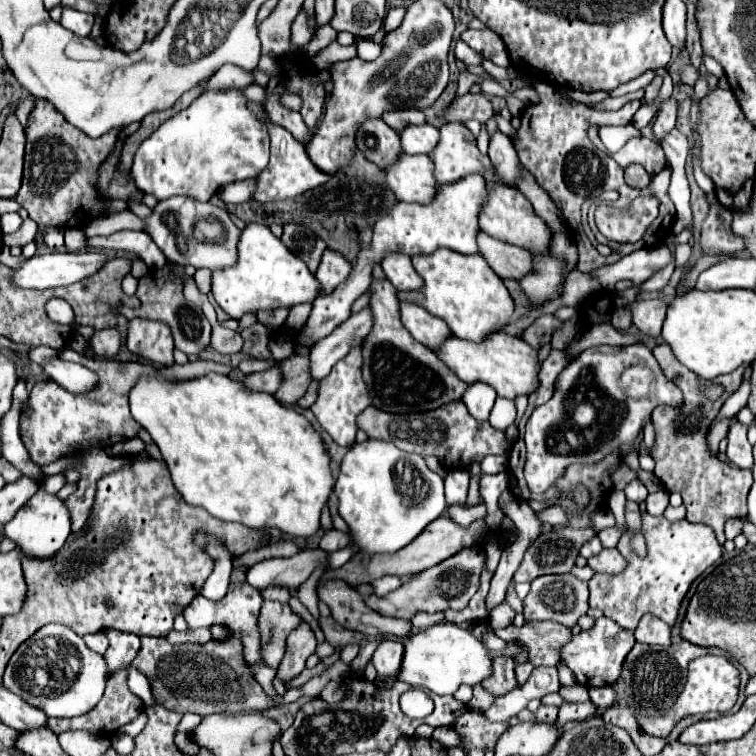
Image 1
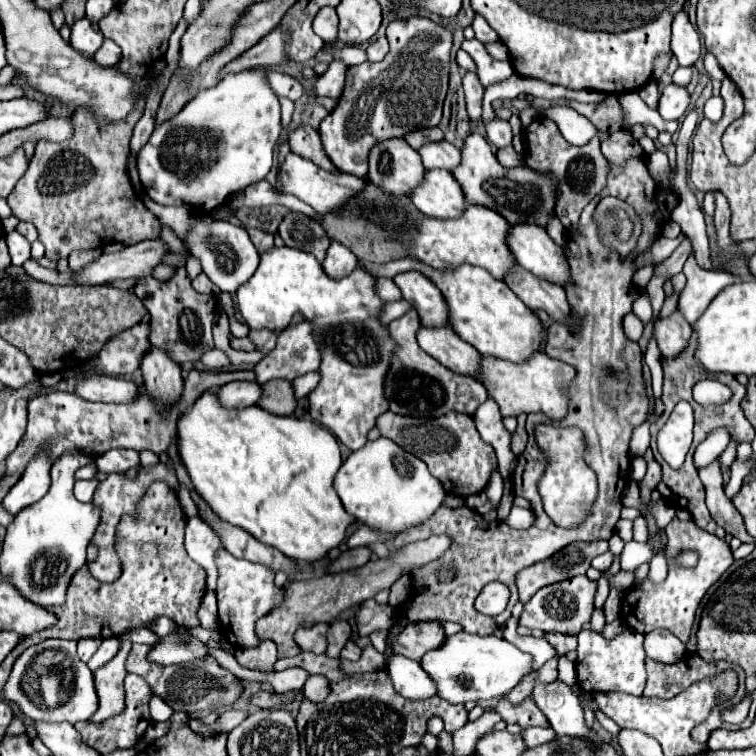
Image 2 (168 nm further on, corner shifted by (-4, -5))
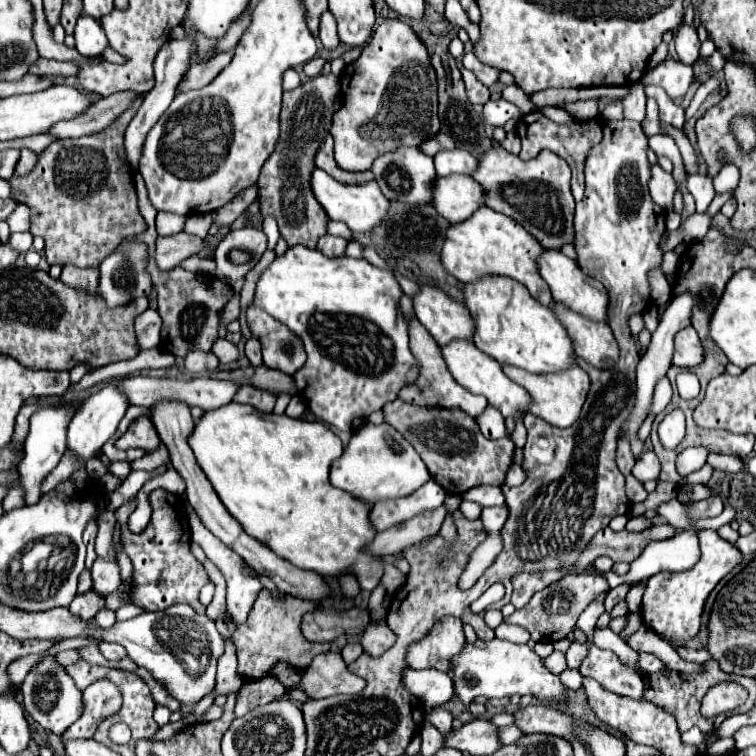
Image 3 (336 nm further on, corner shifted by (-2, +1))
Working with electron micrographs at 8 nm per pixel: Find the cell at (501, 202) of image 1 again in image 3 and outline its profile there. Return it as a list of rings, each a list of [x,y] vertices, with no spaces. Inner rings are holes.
[[[543,250],[541,256],[537,258],[537,272],[547,282],[549,290],[557,302],[563,302],[571,310],[575,310],[591,320],[607,320],[605,310],[607,310],[609,296],[607,296],[605,286],[601,282],[593,280],[591,276],[583,274],[581,268],[577,266],[577,262],[567,258],[565,254],[561,254],[561,250]]]

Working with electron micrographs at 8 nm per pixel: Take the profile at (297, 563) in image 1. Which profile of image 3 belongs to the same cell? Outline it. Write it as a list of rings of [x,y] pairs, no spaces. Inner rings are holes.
[[[442,505],[437,510],[429,510],[425,514],[419,514],[411,518],[409,522],[403,522],[399,526],[393,526],[385,532],[379,532],[365,550],[373,556],[387,556],[387,554],[399,554],[405,546],[421,542],[425,536],[431,536],[439,532],[443,518],[447,516],[447,508]]]

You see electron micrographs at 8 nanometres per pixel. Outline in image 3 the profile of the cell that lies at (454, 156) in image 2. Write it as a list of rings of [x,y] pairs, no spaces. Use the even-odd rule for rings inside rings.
[[[453,148],[453,150],[441,150],[435,154],[437,176],[471,174],[475,168],[477,168],[477,158],[473,158],[467,150]]]

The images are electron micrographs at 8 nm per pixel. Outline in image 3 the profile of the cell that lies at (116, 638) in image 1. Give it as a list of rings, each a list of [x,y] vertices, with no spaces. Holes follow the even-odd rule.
[[[99,678],[83,690],[85,710],[83,716],[65,730],[65,738],[93,738],[97,726],[119,712],[121,708],[121,690],[109,682],[109,678]]]

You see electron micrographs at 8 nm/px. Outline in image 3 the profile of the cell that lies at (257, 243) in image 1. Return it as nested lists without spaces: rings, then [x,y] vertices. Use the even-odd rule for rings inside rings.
[[[291,246],[261,272],[253,306],[259,306],[269,316],[283,322],[303,340],[307,362],[293,378],[299,394],[307,400],[309,410],[341,432],[353,434],[367,422],[369,414],[395,400],[405,382],[413,382],[417,378],[419,366],[409,350],[407,322],[399,310],[399,298],[401,288],[395,276],[375,268],[367,260],[355,260],[349,256],[327,258],[319,250]]]

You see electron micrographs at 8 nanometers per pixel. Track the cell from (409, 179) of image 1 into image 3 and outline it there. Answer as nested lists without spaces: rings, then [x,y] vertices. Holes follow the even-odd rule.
[[[449,174],[449,178],[435,178],[431,206],[451,224],[467,220],[483,206],[481,186],[465,174]]]

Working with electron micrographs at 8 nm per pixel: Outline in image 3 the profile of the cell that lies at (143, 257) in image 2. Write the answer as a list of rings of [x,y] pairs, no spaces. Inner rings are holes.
[[[185,232],[173,236],[157,236],[155,240],[155,264],[159,270],[171,270],[179,266],[181,260],[197,254],[203,240]]]

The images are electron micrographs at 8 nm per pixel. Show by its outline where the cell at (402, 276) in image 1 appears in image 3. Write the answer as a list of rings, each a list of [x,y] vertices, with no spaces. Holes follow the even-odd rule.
[[[429,282],[419,286],[419,292],[413,296],[413,308],[419,322],[429,330],[439,346],[445,346],[455,338],[471,340],[473,322],[469,310],[443,290],[429,286]]]

